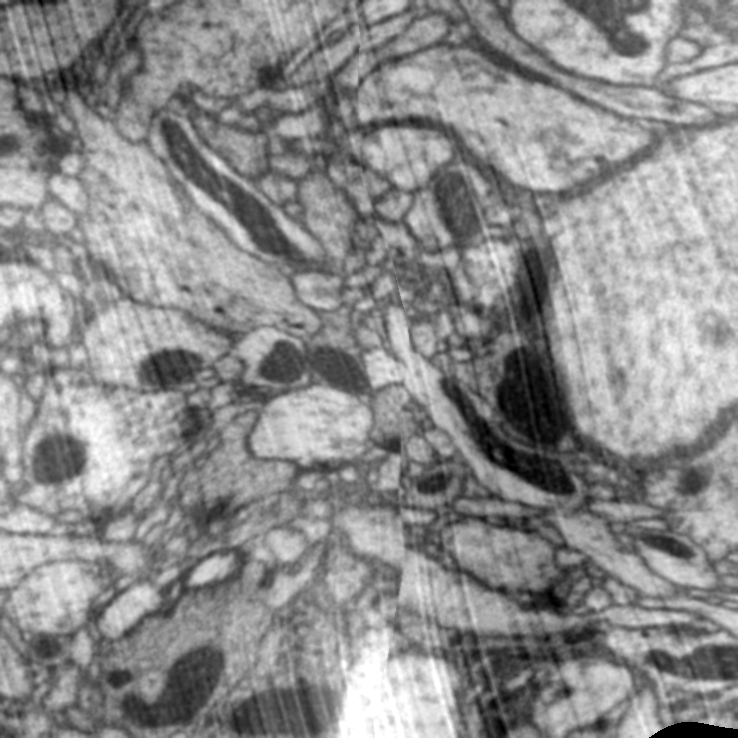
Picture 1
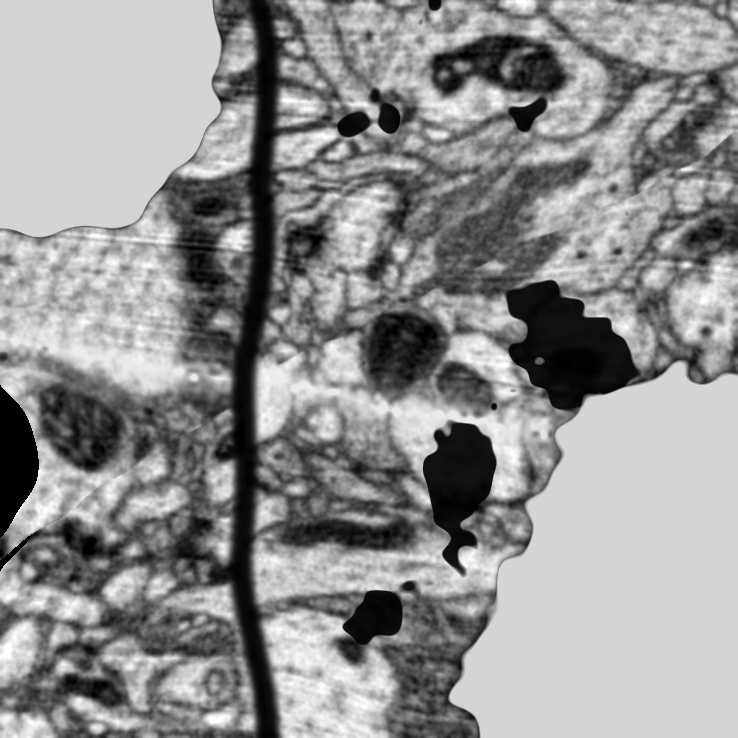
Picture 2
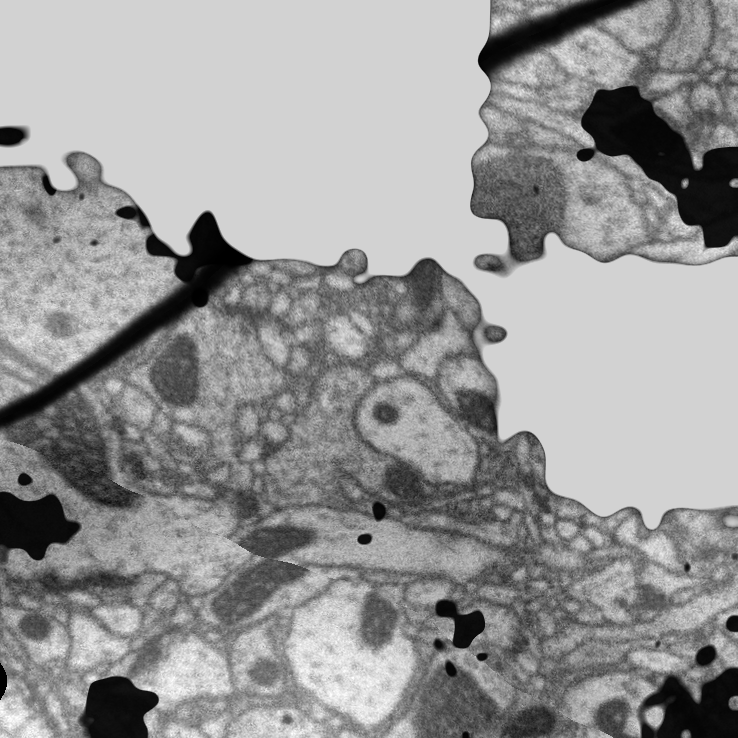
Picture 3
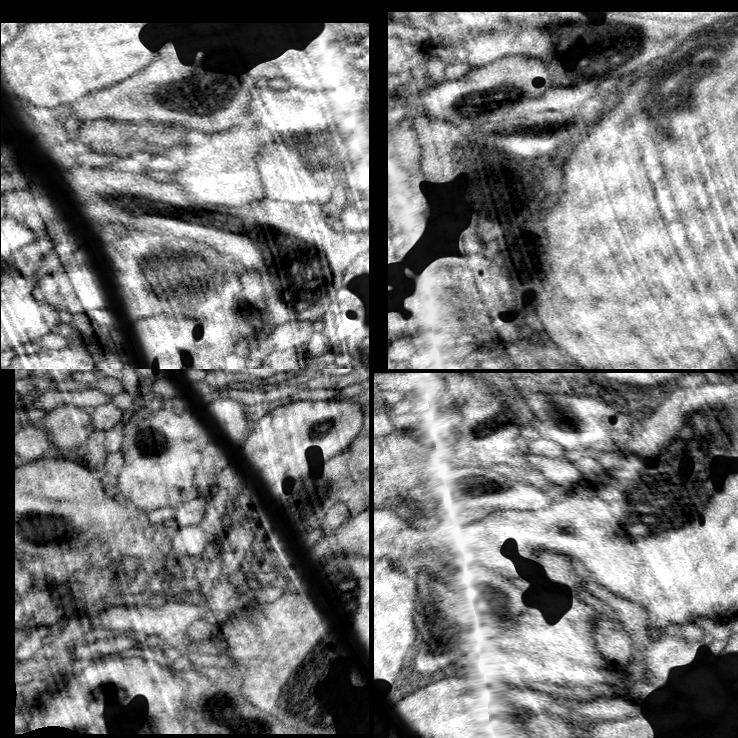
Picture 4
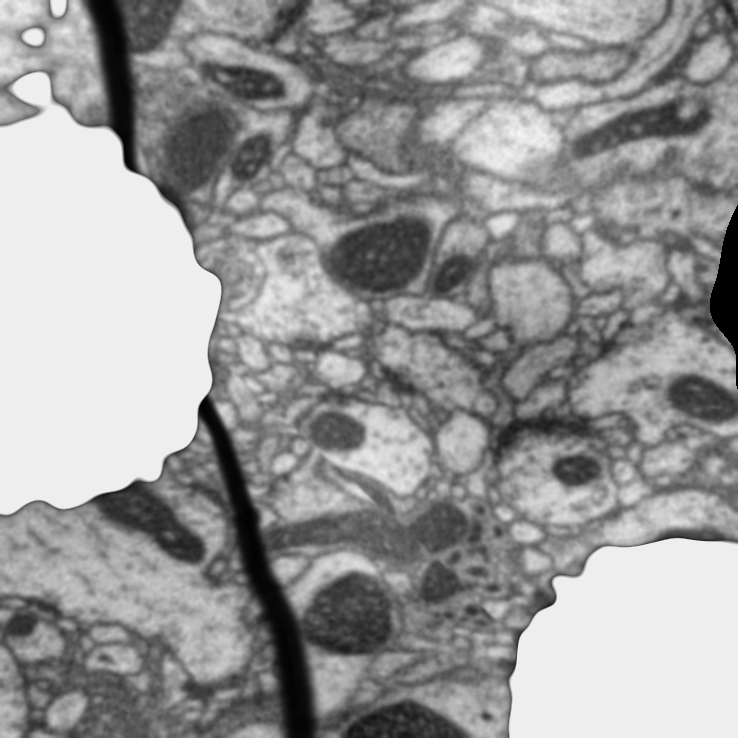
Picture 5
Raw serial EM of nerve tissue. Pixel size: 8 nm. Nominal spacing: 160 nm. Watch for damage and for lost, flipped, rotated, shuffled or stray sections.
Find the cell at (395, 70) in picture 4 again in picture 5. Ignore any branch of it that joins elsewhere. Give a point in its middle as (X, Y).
(325, 16)

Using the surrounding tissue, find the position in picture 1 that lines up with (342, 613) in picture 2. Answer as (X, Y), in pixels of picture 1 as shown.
(386, 598)

